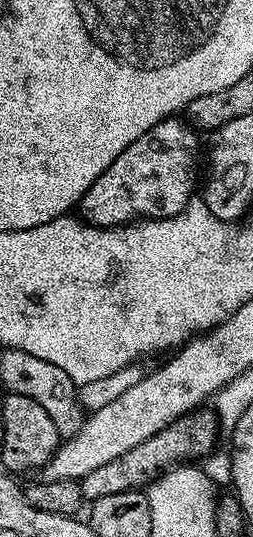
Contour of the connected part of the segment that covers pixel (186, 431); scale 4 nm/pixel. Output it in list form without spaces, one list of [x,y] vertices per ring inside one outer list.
[[[200,407],[186,417],[178,417],[169,427],[145,439],[145,443],[133,447],[133,451],[125,451],[125,455],[113,459],[113,463],[105,463],[105,467],[97,467],[97,471],[89,471],[89,475],[85,475],[81,482],[84,498],[92,502],[121,491],[142,490],[160,473],[166,473],[180,463],[195,463],[206,458],[216,448],[215,440],[221,432],[220,427],[218,416],[207,407]]]

